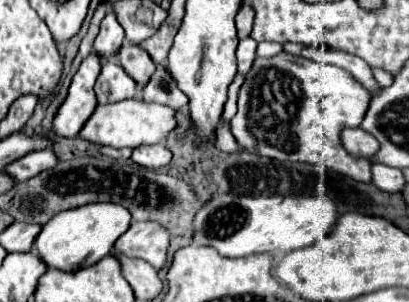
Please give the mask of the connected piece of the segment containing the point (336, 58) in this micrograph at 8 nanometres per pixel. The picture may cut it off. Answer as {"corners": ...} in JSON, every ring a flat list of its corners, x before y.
{"corners":[[285,43,285,51,293,53,293,55,317,59,317,61,323,61,323,63,333,63,337,67,347,69,357,81,363,83,363,87,369,93,379,87,377,81,371,75,371,67,363,59,359,59,355,55,343,53,343,51,319,51,319,49,313,49,313,47,307,47,307,45,295,45,295,43]]}

